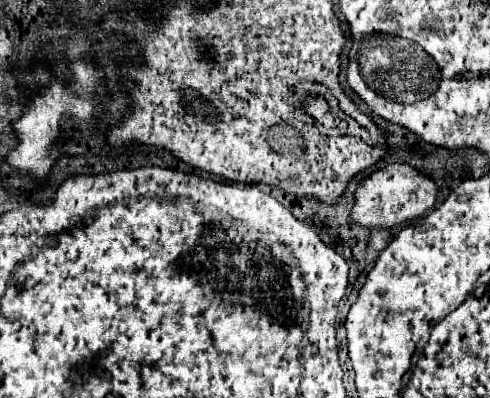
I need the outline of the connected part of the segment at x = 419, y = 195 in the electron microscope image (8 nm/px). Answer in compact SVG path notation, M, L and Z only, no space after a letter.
M390 164L384 170L376 170L358 186L356 204L352 208L352 222L366 228L392 228L400 222L418 218L426 210L434 208L436 192L438 188L434 180L422 176L418 170L406 164Z

